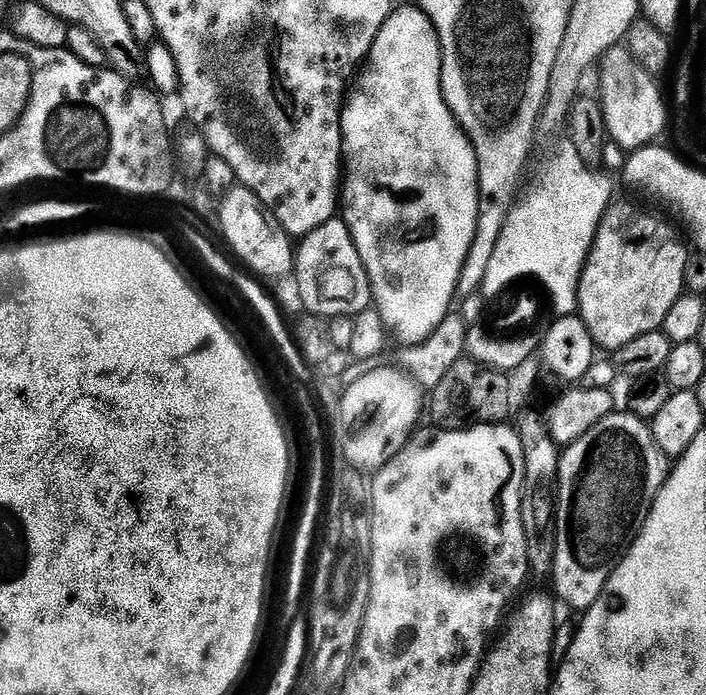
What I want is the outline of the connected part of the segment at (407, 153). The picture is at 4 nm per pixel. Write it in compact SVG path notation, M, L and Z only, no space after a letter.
M397 7L386 18L374 46L368 51L368 58L362 65L362 71L355 77L344 101L344 111L340 114L340 133L342 134L342 219L348 233L352 235L354 246L364 260L364 269L368 281L372 284L374 308L379 312L383 327L392 332L401 341L401 345L413 345L422 342L447 318L452 300L457 295L456 283L462 272L462 266L468 257L470 246L478 235L478 223L482 211L480 198L480 171L476 161L476 152L464 129L456 122L440 82L440 39L437 38L427 14L419 8Z

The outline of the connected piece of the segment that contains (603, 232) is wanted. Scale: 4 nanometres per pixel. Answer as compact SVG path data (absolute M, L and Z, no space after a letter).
M609 203L604 217L600 219L576 291L578 315L588 327L592 343L597 349L615 350L626 346L626 342L634 342L634 338L642 334L663 329L666 314L670 314L670 306L674 306L674 302L678 302L678 298L686 292L684 275L690 252L689 249L684 249L684 244L676 237L675 230L666 221L659 220L632 204L616 203Z

